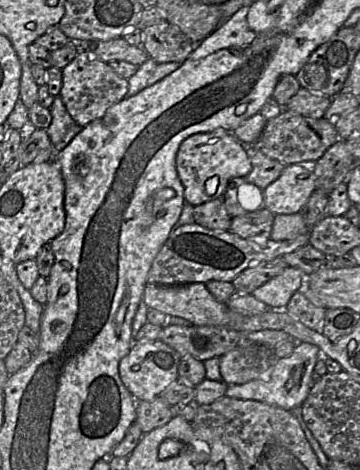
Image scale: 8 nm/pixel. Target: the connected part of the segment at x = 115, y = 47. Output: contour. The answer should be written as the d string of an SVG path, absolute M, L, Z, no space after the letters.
M122 37L108 41L89 40L76 43L80 51L94 53L100 60L107 63L111 61L127 61L140 66L149 59L142 46L130 45Z

